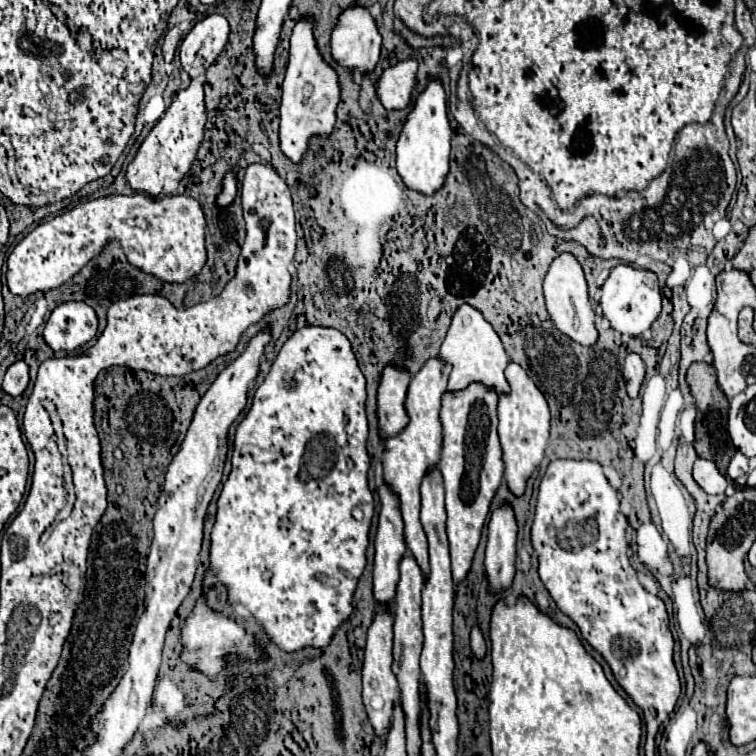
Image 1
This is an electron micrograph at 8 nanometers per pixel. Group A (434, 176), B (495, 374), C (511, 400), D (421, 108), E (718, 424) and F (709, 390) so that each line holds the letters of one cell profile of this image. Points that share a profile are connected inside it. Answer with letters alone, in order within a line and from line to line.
A D
B
C
E F

